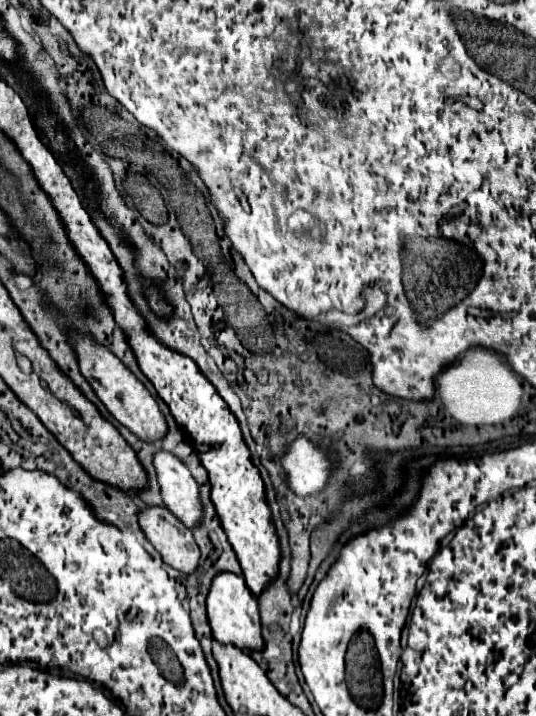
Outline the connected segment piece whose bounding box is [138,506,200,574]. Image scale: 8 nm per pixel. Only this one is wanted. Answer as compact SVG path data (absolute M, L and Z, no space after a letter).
M166 506L140 508L138 522L144 536L160 552L166 564L184 574L192 574L196 570L200 550L192 532Z

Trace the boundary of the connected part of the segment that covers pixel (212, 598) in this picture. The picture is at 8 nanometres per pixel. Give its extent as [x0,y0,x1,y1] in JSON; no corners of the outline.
[206,572,264,650]

